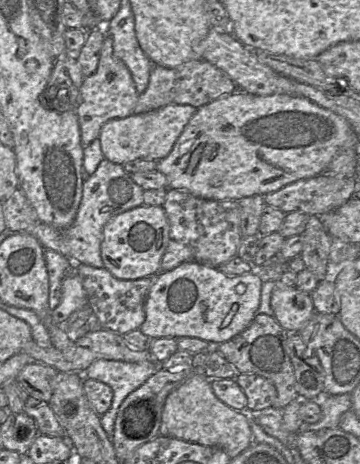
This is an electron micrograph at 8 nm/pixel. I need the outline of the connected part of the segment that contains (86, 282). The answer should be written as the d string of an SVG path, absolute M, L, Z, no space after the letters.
M75 264L75 272L81 279L88 304L101 328L122 336L140 329L145 321L145 302L157 276L121 280L114 277L105 267L95 268L86 264Z

